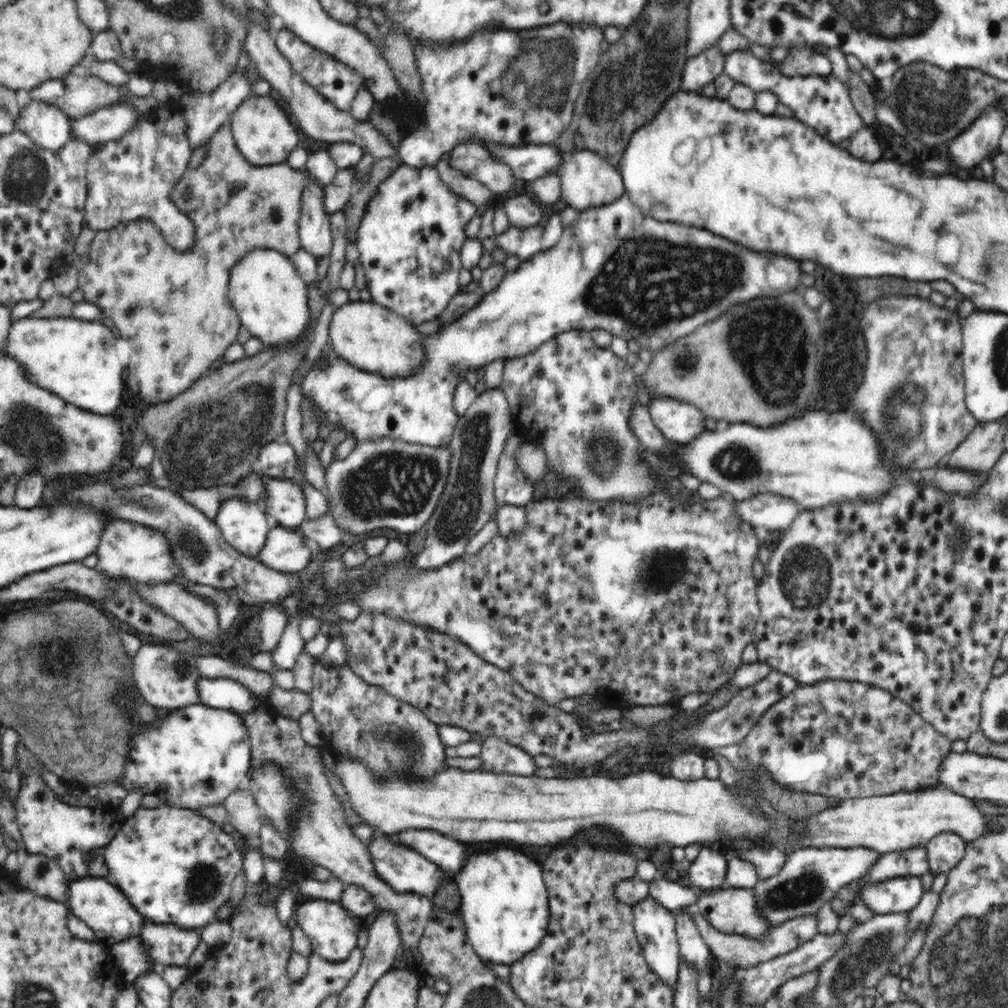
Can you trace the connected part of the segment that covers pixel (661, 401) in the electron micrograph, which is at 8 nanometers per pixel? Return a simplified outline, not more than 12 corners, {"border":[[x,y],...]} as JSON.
{"border":[[651,397],[649,413],[670,441],[701,436],[705,414],[693,404]]}

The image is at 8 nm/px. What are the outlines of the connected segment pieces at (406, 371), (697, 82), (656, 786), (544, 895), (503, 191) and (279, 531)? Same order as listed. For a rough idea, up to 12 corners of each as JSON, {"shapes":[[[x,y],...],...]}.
{"shapes":[[[374,301],[347,302],[329,325],[336,355],[361,371],[407,378],[422,335]],[[722,50],[689,57],[681,88],[698,92],[725,69]],[[321,752],[388,836],[642,847],[762,836],[718,779],[464,772],[380,784]],[[474,852],[452,879],[467,940],[512,965],[550,911],[538,860]],[[469,141],[450,166],[497,197],[520,190],[509,164]],[[294,530],[268,532],[256,559],[298,573],[312,560],[311,543]]]}

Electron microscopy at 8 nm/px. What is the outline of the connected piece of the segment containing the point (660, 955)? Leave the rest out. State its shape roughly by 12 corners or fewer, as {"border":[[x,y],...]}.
{"border":[[651,896],[632,906],[647,965],[666,986],[678,982],[673,911]]}

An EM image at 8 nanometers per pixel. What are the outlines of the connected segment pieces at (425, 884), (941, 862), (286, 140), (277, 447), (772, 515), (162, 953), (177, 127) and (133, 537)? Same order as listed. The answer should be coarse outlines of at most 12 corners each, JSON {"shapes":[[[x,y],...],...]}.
{"shapes":[[[374,838],[371,861],[396,893],[432,899],[446,872],[394,838]],[[943,831],[925,846],[929,870],[946,874],[965,854],[966,841]],[[270,98],[231,118],[238,150],[256,167],[285,163],[296,128]],[[284,439],[260,447],[253,471],[276,479],[298,476]],[[760,493],[735,500],[738,515],[762,534],[784,532],[800,508]],[[143,924],[139,939],[156,967],[186,967],[198,929]],[[181,106],[94,144],[86,228],[146,217],[168,245],[196,229],[172,206],[193,153]],[[112,520],[97,568],[110,578],[162,585],[183,576],[156,529]]]}

